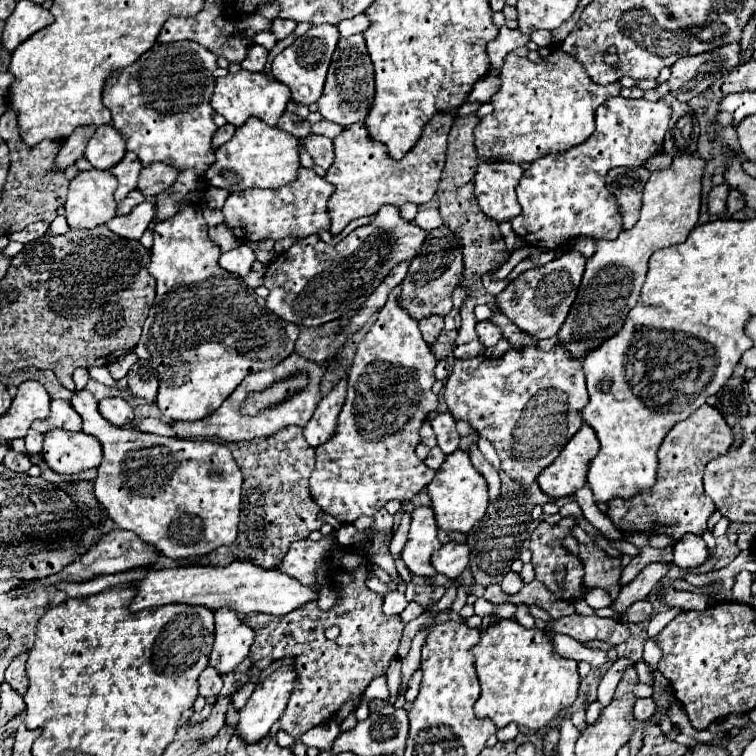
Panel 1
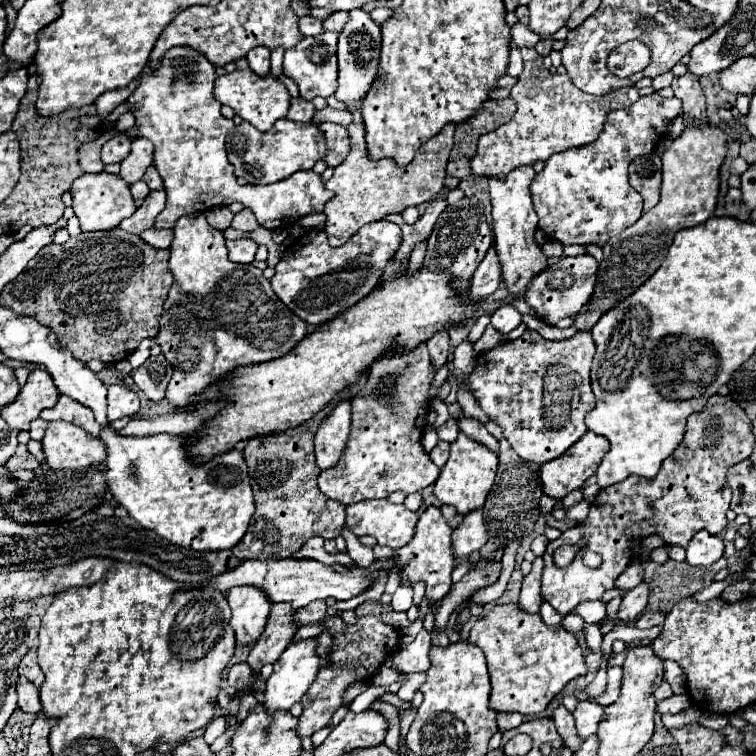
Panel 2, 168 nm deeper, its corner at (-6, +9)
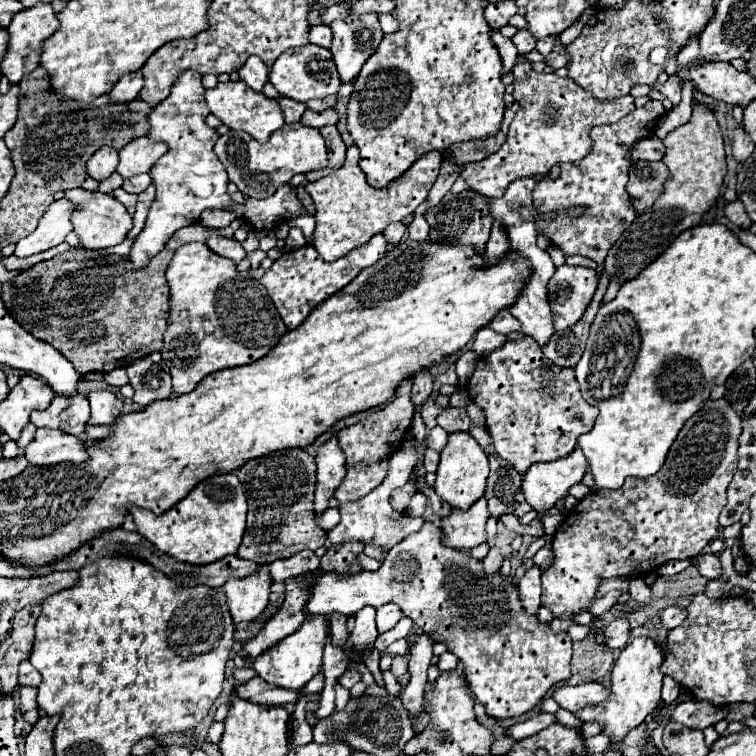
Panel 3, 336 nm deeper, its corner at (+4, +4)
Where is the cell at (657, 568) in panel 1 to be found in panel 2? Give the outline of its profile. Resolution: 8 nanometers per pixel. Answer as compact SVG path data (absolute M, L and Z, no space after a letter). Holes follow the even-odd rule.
M640 582L636 588L626 590L622 596L618 620L632 622L638 614L642 614L642 610L646 608L646 602L648 602L648 594L650 594L650 588L646 582Z

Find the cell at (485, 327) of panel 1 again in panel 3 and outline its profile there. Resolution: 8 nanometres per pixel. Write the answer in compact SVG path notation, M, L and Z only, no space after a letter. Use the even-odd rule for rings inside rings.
M506 309L502 313L498 313L498 317L488 327L492 327L496 333L504 333L504 335L508 335L512 331L520 331L520 323L514 321L514 317Z

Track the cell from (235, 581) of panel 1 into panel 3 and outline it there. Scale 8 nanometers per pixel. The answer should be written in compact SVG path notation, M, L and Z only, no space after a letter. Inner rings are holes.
M426 523L418 533L408 535L402 543L394 545L388 551L386 561L378 571L364 571L354 577L342 577L336 573L314 573L312 591L306 611L314 615L332 615L340 613L344 617L356 615L362 607L382 607L394 603L410 617L432 641L448 645L448 651L454 653L464 669L466 683L472 695L486 707L486 715L494 719L520 717L532 711L546 691L558 681L570 679L570 657L572 657L572 639L566 631L554 633L550 623L540 623L536 615L524 611L514 577L502 577L500 573L486 575L480 559L466 555L464 551L450 549L442 543L442 529L434 523Z

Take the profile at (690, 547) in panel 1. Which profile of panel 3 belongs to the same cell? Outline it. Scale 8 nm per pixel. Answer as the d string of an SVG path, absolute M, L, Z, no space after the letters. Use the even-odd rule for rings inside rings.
M698 555L694 561L696 561L696 567L702 573L702 577L706 577L708 581L722 577L722 563L720 563L718 555Z

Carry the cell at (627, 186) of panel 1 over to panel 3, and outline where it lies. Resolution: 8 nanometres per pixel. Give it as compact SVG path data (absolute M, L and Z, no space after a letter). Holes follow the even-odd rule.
M634 161L626 191L632 195L632 205L638 213L652 207L656 197L664 193L664 183L670 179L668 167L662 161Z

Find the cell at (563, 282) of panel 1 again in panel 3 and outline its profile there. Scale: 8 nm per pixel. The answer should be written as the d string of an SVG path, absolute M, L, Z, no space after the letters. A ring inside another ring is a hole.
M562 265L550 279L550 307L556 329L568 329L578 323L598 289L598 273L588 267Z

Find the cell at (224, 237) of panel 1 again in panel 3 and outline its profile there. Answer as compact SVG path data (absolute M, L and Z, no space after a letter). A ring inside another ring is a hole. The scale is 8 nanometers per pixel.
M208 209L200 215L200 223L204 227L212 227L212 229L228 227L234 219L236 219L236 213L232 213L228 209Z

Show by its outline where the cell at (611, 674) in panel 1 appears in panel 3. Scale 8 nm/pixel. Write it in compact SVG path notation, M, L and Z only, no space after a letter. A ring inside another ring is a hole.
M582 683L582 685L564 685L564 687L558 687L554 693L552 693L552 699L562 707L562 709L568 709L568 711L578 711L586 705L598 705L602 703L602 699L608 697L608 689L602 685L602 683Z

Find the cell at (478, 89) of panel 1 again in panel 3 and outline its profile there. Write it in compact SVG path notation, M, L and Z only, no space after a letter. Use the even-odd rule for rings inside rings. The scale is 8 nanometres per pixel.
M492 31L490 33L492 37L492 43L496 45L500 57L502 57L502 65L504 65L504 73L512 71L512 67L516 65L518 61L518 51L516 51L516 45L512 43L512 39L506 39L500 31Z

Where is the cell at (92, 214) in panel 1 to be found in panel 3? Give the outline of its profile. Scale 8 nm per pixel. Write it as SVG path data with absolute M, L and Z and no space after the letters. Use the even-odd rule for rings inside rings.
M68 189L66 197L70 201L74 201L76 205L82 205L82 209L78 209L78 213L74 213L72 223L74 223L74 231L80 237L80 243L86 249L106 249L106 247L114 247L118 243L122 243L128 235L128 231L132 229L132 217L128 215L128 211L124 209L124 205L120 201L116 201L112 195L104 195L100 191L84 191L84 189Z

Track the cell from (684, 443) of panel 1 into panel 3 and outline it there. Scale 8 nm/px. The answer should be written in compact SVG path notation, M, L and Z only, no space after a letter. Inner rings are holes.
M708 399L704 403L704 407L686 421L686 425L680 429L674 445L670 447L670 453L666 457L666 463L662 465L662 469L658 473L654 473L654 477L646 477L646 481L626 481L626 485L622 485L622 489L594 489L592 493L588 493L584 499L578 501L578 505L574 509L570 509L564 517L564 521L560 523L556 535L554 535L554 565L550 569L546 569L542 573L542 605L546 605L554 617L562 617L562 619L572 619L574 613L578 611L586 611L590 601L594 599L594 593L600 585L598 579L610 579L610 577L628 577L628 579L634 579L634 577L640 577L640 575L648 575L648 573L654 573L660 565L672 561L672 559L690 559L690 557L696 557L704 551L704 547L718 535L718 515L720 511L726 507L726 487L728 483L732 481L732 475L736 473L736 465L738 465L738 437L742 433L742 419L740 415L730 407L730 403L726 399L718 399L718 401L712 401Z

